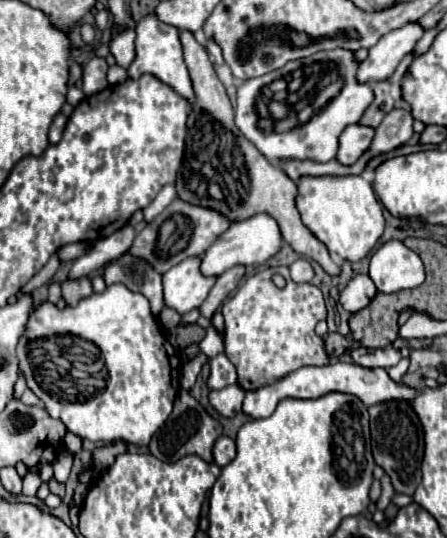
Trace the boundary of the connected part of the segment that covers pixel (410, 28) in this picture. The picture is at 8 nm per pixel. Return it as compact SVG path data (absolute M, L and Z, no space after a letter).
M408 24L404 28L392 30L390 34L382 36L376 46L368 50L368 58L358 64L356 82L358 84L372 84L380 80L388 80L400 60L416 46L422 38L424 30L418 24Z

